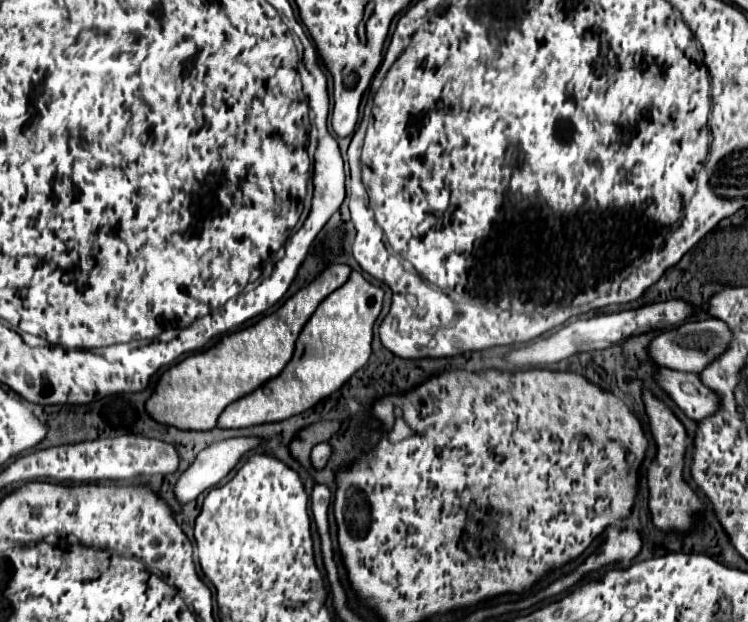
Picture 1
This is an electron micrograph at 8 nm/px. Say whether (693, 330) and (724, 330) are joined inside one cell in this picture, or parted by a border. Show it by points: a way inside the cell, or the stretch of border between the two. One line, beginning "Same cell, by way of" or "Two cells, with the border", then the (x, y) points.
Same cell, by way of (709, 326)

